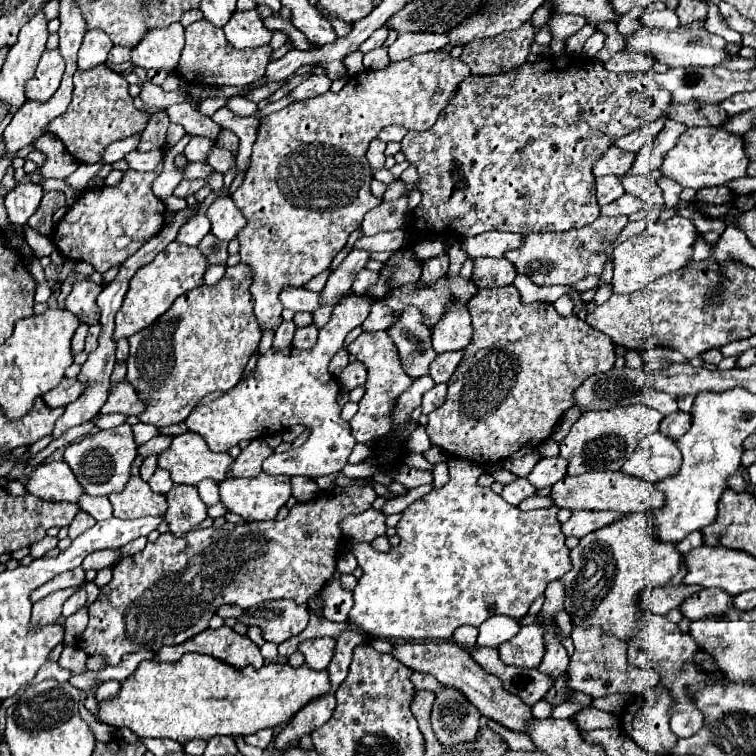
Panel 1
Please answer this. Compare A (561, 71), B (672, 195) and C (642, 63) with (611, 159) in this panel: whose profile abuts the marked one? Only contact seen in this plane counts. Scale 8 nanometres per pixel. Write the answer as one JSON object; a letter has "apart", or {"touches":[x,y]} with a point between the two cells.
{"A":{"touches":[598,159]},"B":"apart","C":"apart"}

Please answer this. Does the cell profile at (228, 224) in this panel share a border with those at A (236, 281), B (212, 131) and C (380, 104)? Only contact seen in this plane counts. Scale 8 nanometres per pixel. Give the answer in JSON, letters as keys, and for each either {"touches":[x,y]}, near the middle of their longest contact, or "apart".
{"A":"apart","B":"apart","C":{"touches":[241,213]}}

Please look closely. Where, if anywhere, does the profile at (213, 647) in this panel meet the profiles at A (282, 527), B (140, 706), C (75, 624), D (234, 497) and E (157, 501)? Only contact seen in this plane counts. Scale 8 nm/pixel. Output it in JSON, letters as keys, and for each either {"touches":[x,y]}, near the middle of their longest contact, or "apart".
{"A":{"touches":[183,642]},"B":{"touches":[211,657]},"C":"apart","D":"apart","E":"apart"}

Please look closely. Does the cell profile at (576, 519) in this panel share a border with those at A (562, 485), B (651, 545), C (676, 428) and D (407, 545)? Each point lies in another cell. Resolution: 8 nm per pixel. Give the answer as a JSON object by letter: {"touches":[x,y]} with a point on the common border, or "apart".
{"A":{"touches":[600,510]},"B":{"touches":[601,528]},"C":"apart","D":{"touches":[562,532]}}

